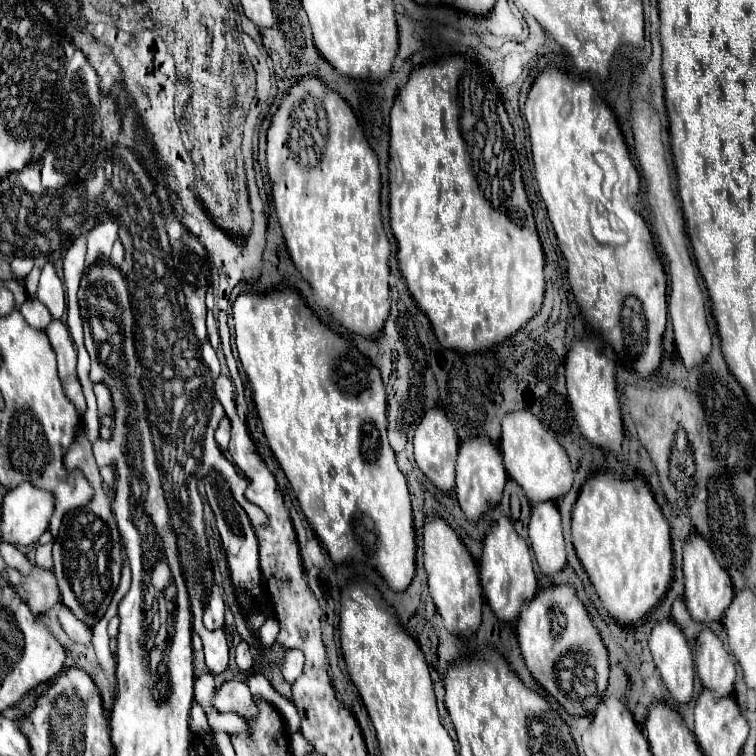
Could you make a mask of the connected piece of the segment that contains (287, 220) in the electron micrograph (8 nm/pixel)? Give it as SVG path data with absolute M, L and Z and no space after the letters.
M304 77L300 83L296 83L288 95L282 99L272 125L268 129L268 177L272 183L272 201L274 201L274 211L282 229L282 237L286 241L288 253L292 263L296 265L298 273L302 275L302 279L310 285L312 295L316 299L316 303L326 309L332 319L340 325L344 325L350 333L360 335L360 337L378 337L382 331L382 325L388 317L388 309L390 309L390 287L388 287L388 255L390 255L390 243L388 237L382 229L382 215L380 215L380 171L378 171L378 159L374 155L374 151L370 149L370 145L366 143L366 137L358 125L358 119L354 117L352 109L346 105L346 101L342 101L342 97L338 97L338 93L334 93L334 89L330 89L328 85L322 85L322 81L318 81L316 77Z

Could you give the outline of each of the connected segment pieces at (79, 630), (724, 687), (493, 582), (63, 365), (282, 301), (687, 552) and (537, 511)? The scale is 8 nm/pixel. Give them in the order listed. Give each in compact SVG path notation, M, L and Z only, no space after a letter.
M62 607L58 611L58 621L62 625L62 629L66 631L66 635L82 645L90 645L92 643L92 629L86 629L86 625L82 625L66 607Z
M704 629L698 635L694 645L694 669L704 689L712 691L716 697L732 695L736 665L724 649L722 639L710 629Z
M500 517L496 525L490 527L484 539L484 553L480 559L480 585L486 597L486 603L492 607L494 615L502 623L512 623L518 619L520 609L526 601L536 595L536 575L532 569L532 557L526 541L518 537L514 525L508 517Z
M50 321L48 327L44 329L58 361L58 371L64 381L64 389L68 391L68 397L74 401L76 409L80 409L80 415L86 411L86 399L82 393L82 385L76 377L76 349L72 343L72 337L62 321Z
M284 289L284 291L272 291L266 295L240 295L234 301L234 331L236 331L236 349L240 363L246 371L248 383L254 393L254 405L258 419L262 423L264 435L268 439L268 445L278 459L282 471L286 473L292 491L302 507L302 513L306 515L308 523L312 525L316 537L324 543L330 559L334 563L346 563L346 561L360 561L368 563L378 575L386 581L386 585L392 591L404 591L412 583L414 569L416 569L416 539L414 539L414 525L412 525L412 509L410 509L410 495L406 489L406 479L402 471L396 465L396 457L388 445L386 437L386 393L384 393L384 383L378 373L378 369L370 363L368 357L362 357L350 341L344 341L338 333L330 331L302 301L302 297L296 291Z
M694 535L684 547L684 603L694 621L712 623L722 621L726 609L734 599L734 587L728 573L718 565L712 549L706 545L706 539Z
M538 503L532 507L528 523L530 543L536 563L544 575L554 575L566 567L566 547L556 503Z

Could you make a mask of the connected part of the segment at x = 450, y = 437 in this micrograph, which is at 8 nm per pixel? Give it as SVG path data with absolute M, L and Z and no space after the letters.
M434 407L430 413L426 413L416 427L414 433L414 455L416 455L416 465L420 471L436 485L436 489L450 493L454 489L454 479L456 479L456 455L458 455L458 435L454 427L450 425L448 417L442 413L442 409Z

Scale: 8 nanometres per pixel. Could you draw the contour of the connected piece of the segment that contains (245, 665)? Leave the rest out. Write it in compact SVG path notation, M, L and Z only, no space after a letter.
M242 641L238 647L236 647L236 663L242 671L250 671L252 665L254 665L254 659L252 659L252 649L246 641Z

